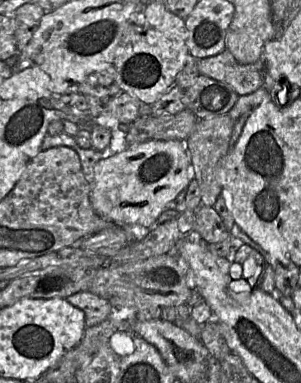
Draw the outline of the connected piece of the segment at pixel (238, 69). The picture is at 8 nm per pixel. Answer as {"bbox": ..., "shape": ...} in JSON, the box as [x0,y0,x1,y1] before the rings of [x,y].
{"bbox":[198,49,264,95],"shape":[[[225,49],[223,52],[198,60],[200,75],[208,76],[230,85],[238,95],[247,95],[263,86],[264,61],[240,64]]]}

